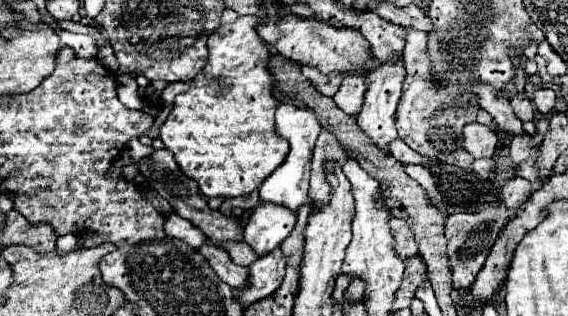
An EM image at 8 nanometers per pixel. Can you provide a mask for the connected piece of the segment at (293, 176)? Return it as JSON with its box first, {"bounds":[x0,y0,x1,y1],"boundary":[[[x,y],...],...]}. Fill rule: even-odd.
{"bounds":[259,103,321,211],"boundary":[[[281,103],[275,111],[275,131],[279,137],[289,141],[289,155],[285,157],[285,161],[263,181],[261,189],[259,189],[259,197],[261,201],[269,201],[269,203],[277,203],[287,207],[289,211],[299,211],[305,203],[309,203],[309,173],[311,173],[311,155],[313,155],[313,147],[315,141],[321,133],[321,125],[315,119],[315,115],[307,109],[297,109],[293,105],[285,105]]]}

